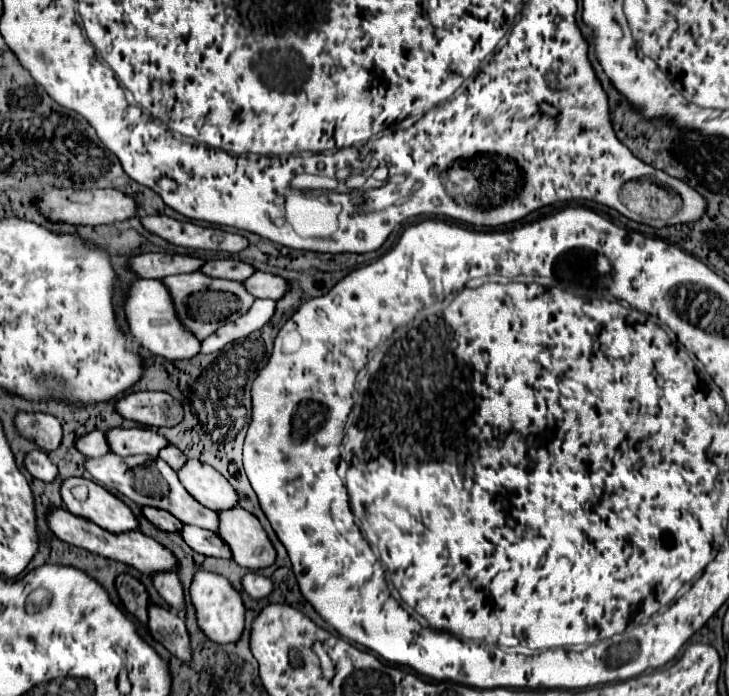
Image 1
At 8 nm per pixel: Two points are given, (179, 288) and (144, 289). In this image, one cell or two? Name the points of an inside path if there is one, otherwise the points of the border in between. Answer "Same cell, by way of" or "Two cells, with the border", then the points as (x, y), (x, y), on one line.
Two cells, with the border (161, 280), (166, 285), (171, 299), (173, 299), (178, 320), (180, 320), (182, 326), (190, 334), (193, 334), (201, 341)

